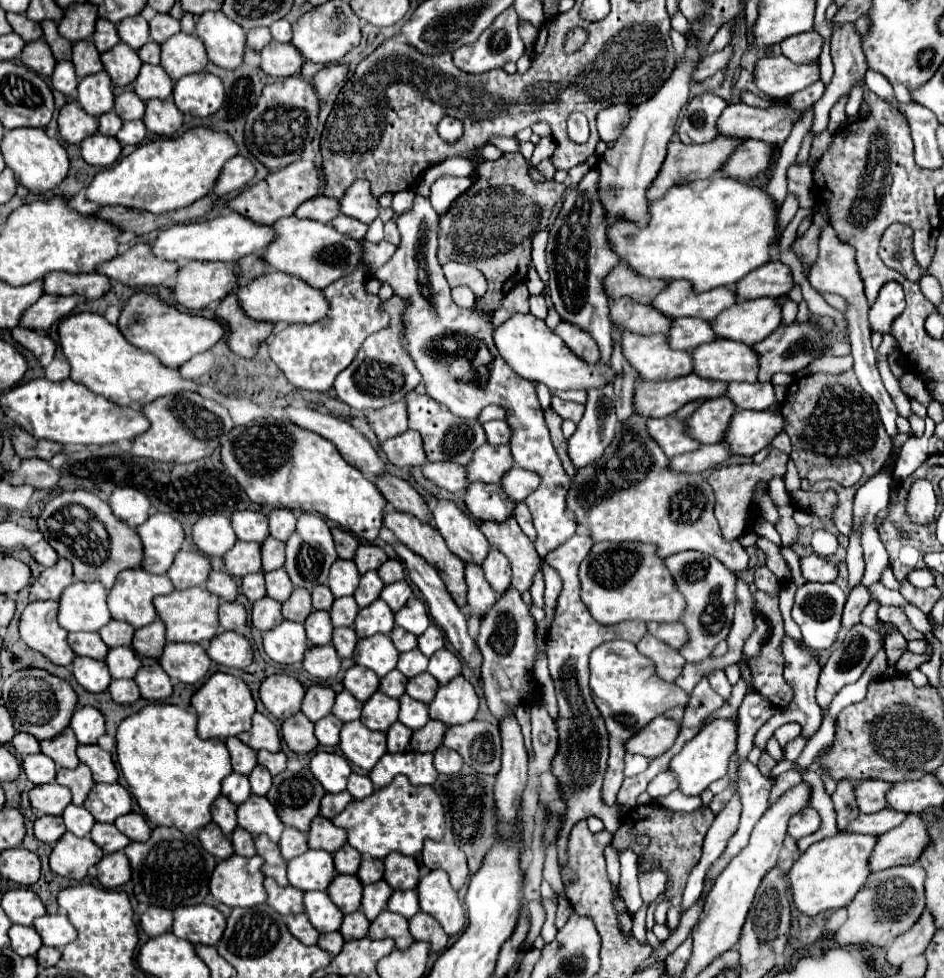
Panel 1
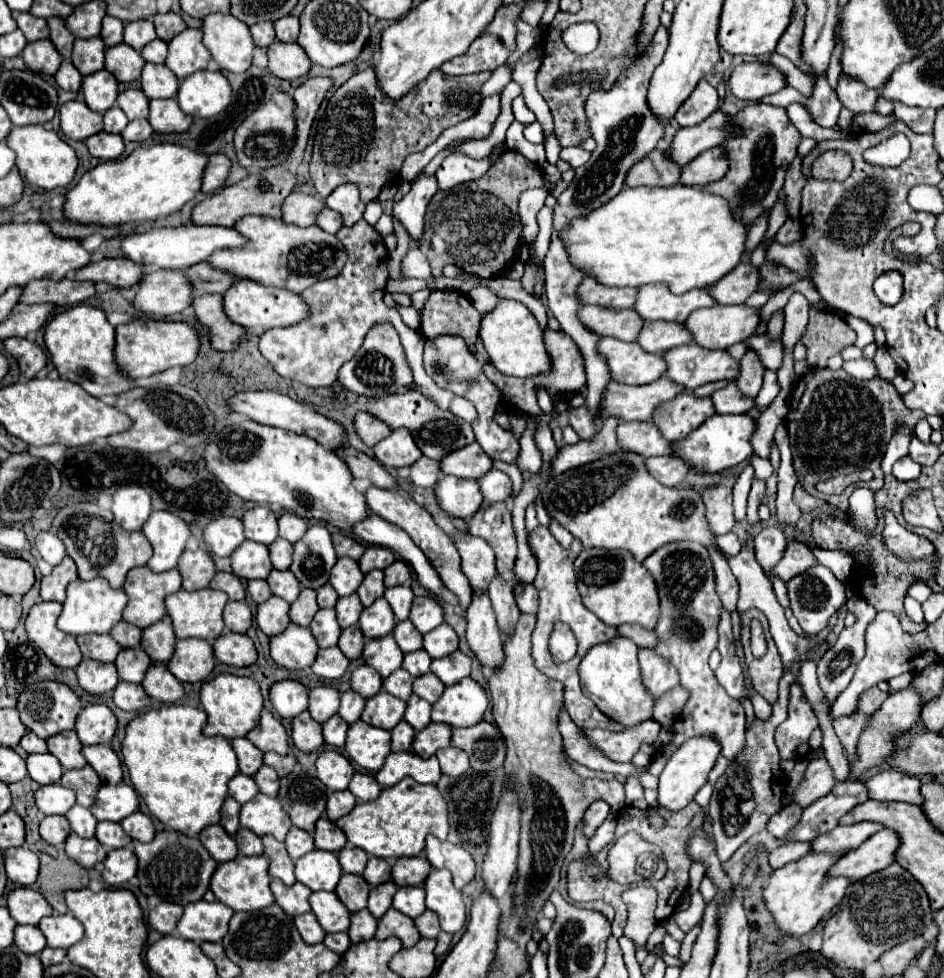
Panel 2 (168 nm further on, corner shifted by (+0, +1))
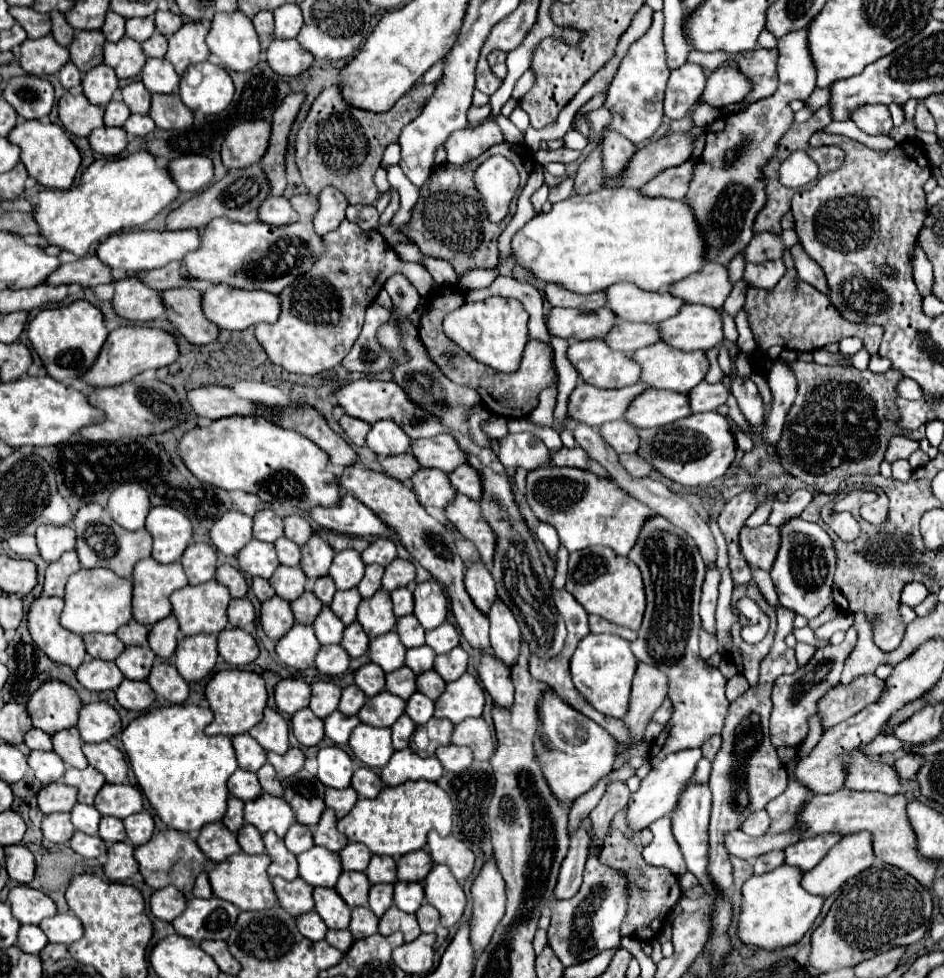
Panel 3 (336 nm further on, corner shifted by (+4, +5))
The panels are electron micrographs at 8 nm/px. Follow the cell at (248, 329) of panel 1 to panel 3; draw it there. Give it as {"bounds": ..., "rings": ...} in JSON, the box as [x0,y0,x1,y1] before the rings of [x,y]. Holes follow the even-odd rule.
{"bounds":[160,287,218,345],"rings":[[[174,287],[160,293],[168,313],[168,321],[194,345],[212,343],[218,337],[218,327],[202,317],[202,295],[192,287]]]}

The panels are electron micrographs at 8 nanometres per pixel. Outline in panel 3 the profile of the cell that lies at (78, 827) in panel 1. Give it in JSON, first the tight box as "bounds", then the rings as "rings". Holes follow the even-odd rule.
{"bounds":[72,803,100,835],"rings":[[[78,803],[74,809],[72,809],[72,823],[78,831],[86,833],[86,835],[96,835],[98,833],[98,823],[100,823],[100,813],[96,807],[92,805],[84,805],[84,803]]]}

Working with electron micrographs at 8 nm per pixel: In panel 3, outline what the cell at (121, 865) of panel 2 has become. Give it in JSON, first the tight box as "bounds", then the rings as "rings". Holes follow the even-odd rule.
{"bounds":[104,843,138,881],"rings":[[[112,843],[108,847],[108,863],[104,873],[110,881],[126,881],[138,873],[138,863],[134,861],[134,847],[130,843]]]}

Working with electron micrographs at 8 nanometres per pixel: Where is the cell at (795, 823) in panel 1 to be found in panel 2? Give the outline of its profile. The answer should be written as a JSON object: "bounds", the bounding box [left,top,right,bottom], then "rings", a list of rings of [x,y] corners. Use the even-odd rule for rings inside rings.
{"bounds":[766,805,804,839],"rings":[[[786,805],[786,807],[782,807],[776,815],[770,817],[766,829],[768,829],[774,837],[784,839],[784,837],[788,835],[788,831],[794,829],[794,825],[798,825],[798,821],[800,821],[800,817],[802,817],[802,811],[804,811],[804,809],[802,809],[800,805]]]}

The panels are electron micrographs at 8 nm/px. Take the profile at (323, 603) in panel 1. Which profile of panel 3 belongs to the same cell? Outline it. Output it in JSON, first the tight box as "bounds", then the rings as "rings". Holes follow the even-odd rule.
{"bounds":[312,575,336,605],"rings":[[[328,575],[318,577],[318,579],[314,581],[312,593],[314,593],[324,605],[330,605],[330,601],[332,601],[332,597],[334,597],[334,593],[336,593],[336,587],[334,587],[332,577],[328,577]]]}

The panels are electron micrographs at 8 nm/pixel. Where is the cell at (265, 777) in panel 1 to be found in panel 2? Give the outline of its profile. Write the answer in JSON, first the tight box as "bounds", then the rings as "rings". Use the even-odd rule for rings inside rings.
{"bounds":[254,765,280,797],"rings":[[[262,765],[262,767],[258,769],[258,773],[254,775],[254,781],[256,781],[258,789],[260,789],[264,795],[268,795],[268,797],[276,797],[278,787],[280,787],[280,777],[276,775],[276,771],[274,771],[272,767]]]}

